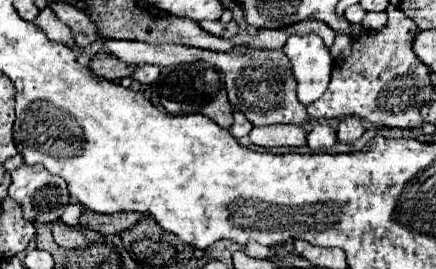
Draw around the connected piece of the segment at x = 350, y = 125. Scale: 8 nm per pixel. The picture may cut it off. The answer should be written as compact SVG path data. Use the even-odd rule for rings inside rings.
M346 117L338 125L338 141L342 143L354 143L362 133L364 133L364 125L356 117Z

